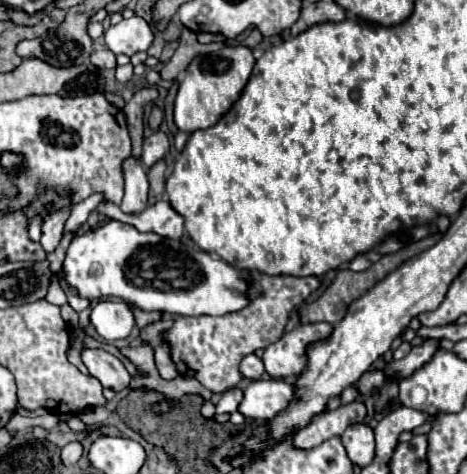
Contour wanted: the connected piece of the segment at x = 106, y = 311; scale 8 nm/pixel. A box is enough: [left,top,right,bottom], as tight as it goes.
[91,300,135,342]

